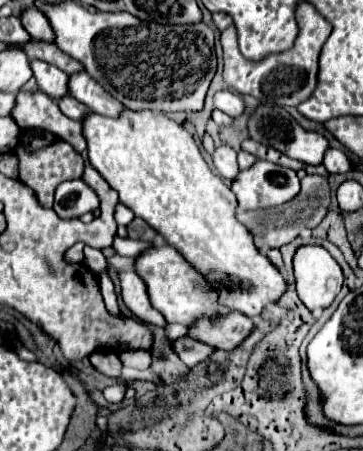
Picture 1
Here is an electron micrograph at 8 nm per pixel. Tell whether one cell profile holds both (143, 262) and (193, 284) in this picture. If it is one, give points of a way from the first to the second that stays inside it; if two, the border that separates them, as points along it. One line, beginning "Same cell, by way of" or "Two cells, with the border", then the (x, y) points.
Same cell, by way of (182, 276)

